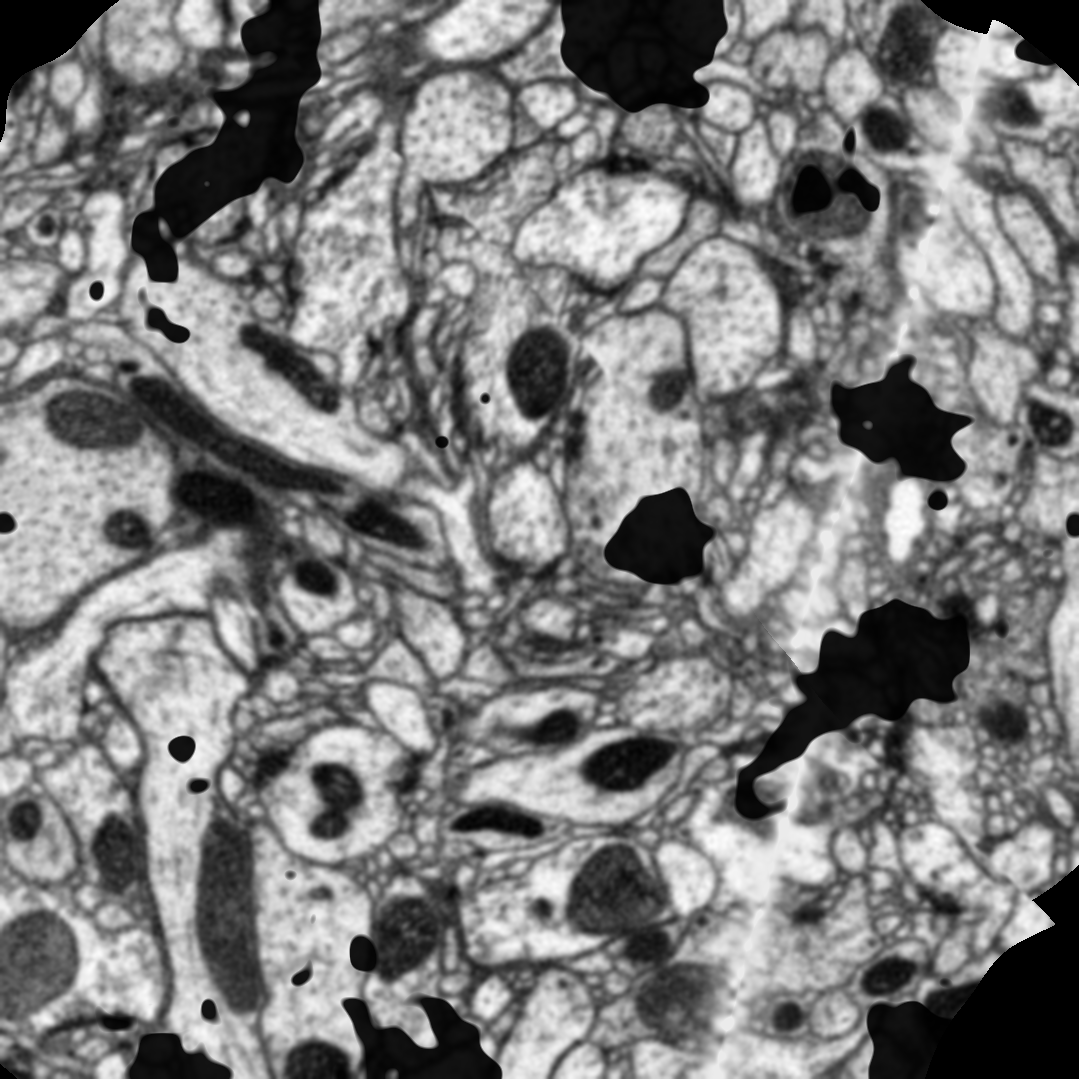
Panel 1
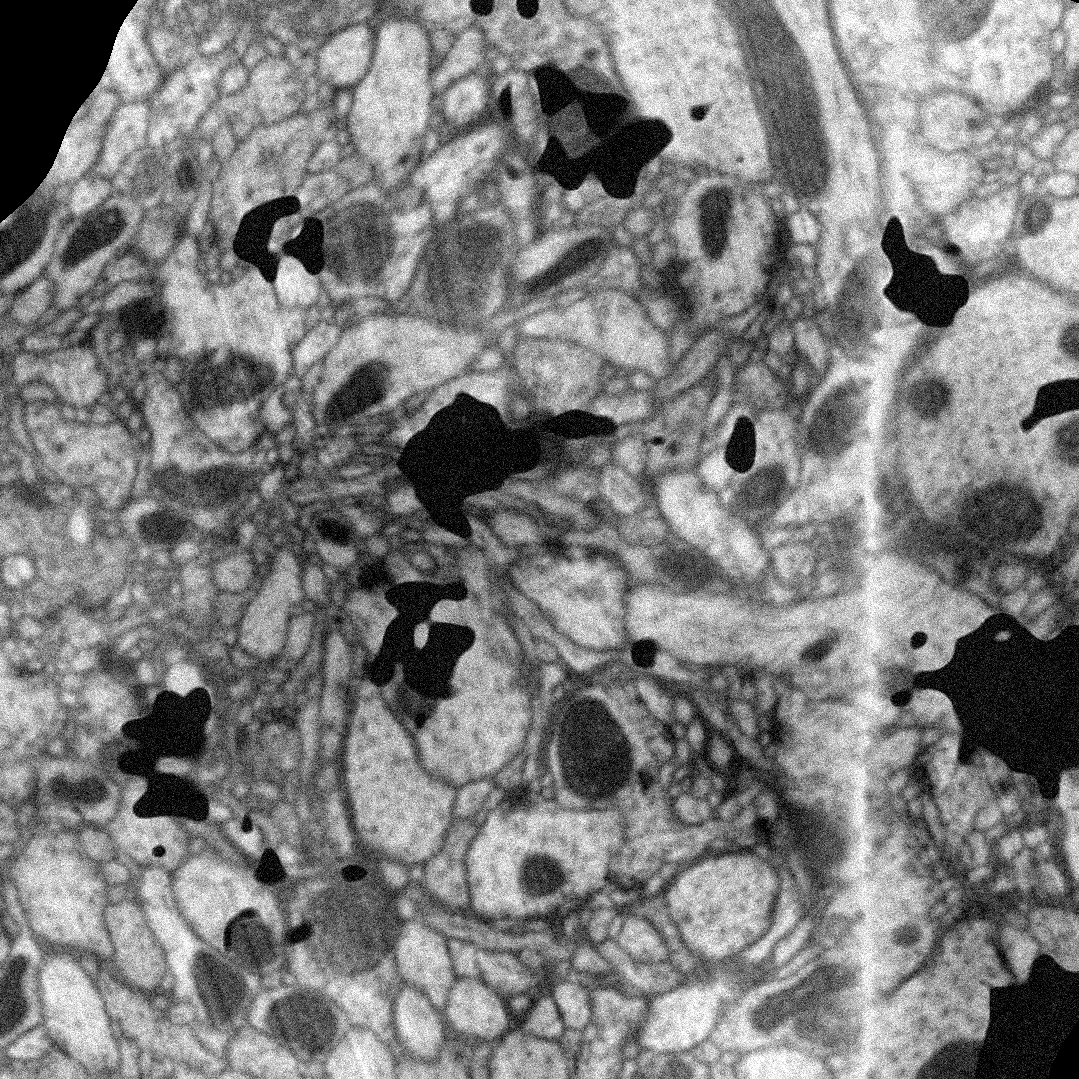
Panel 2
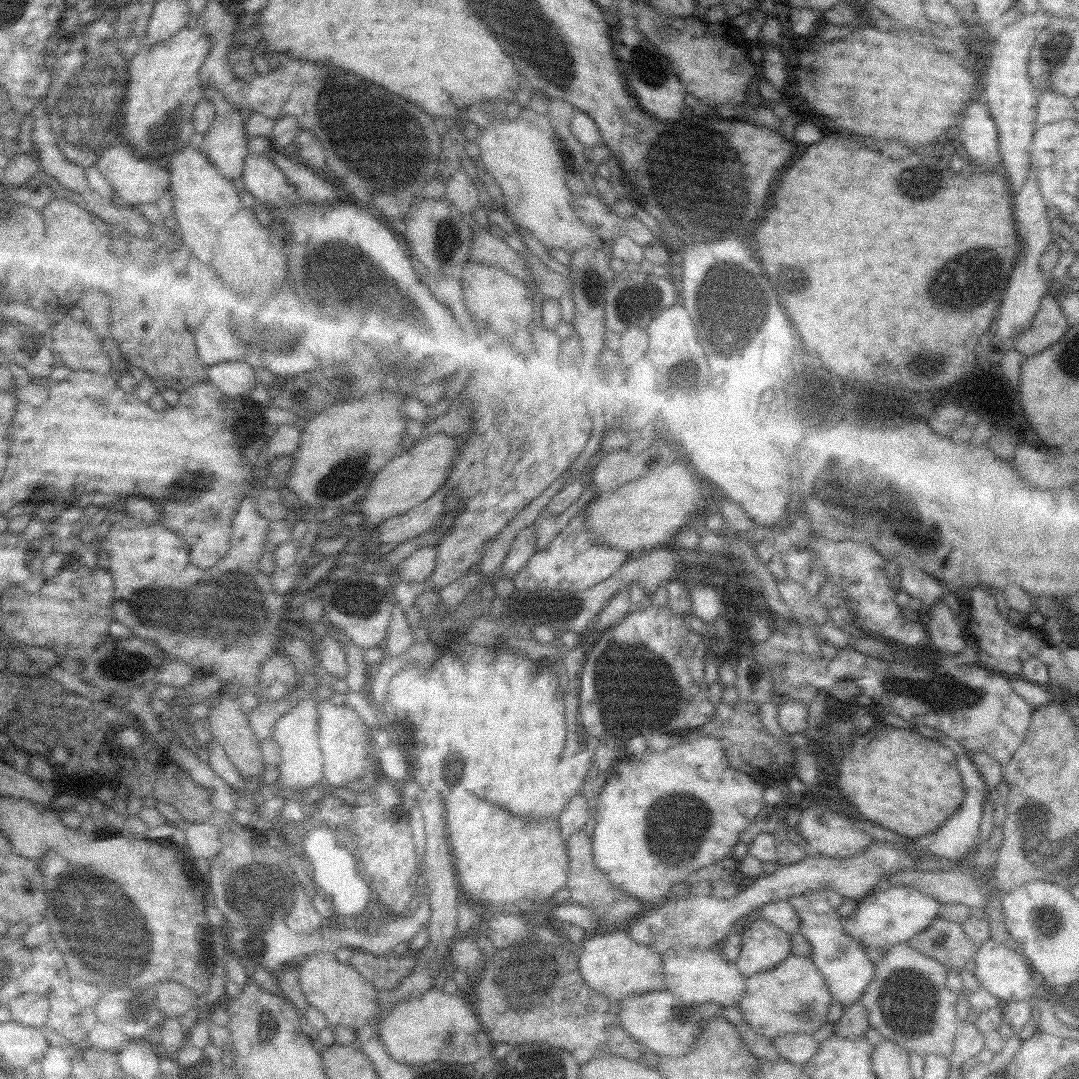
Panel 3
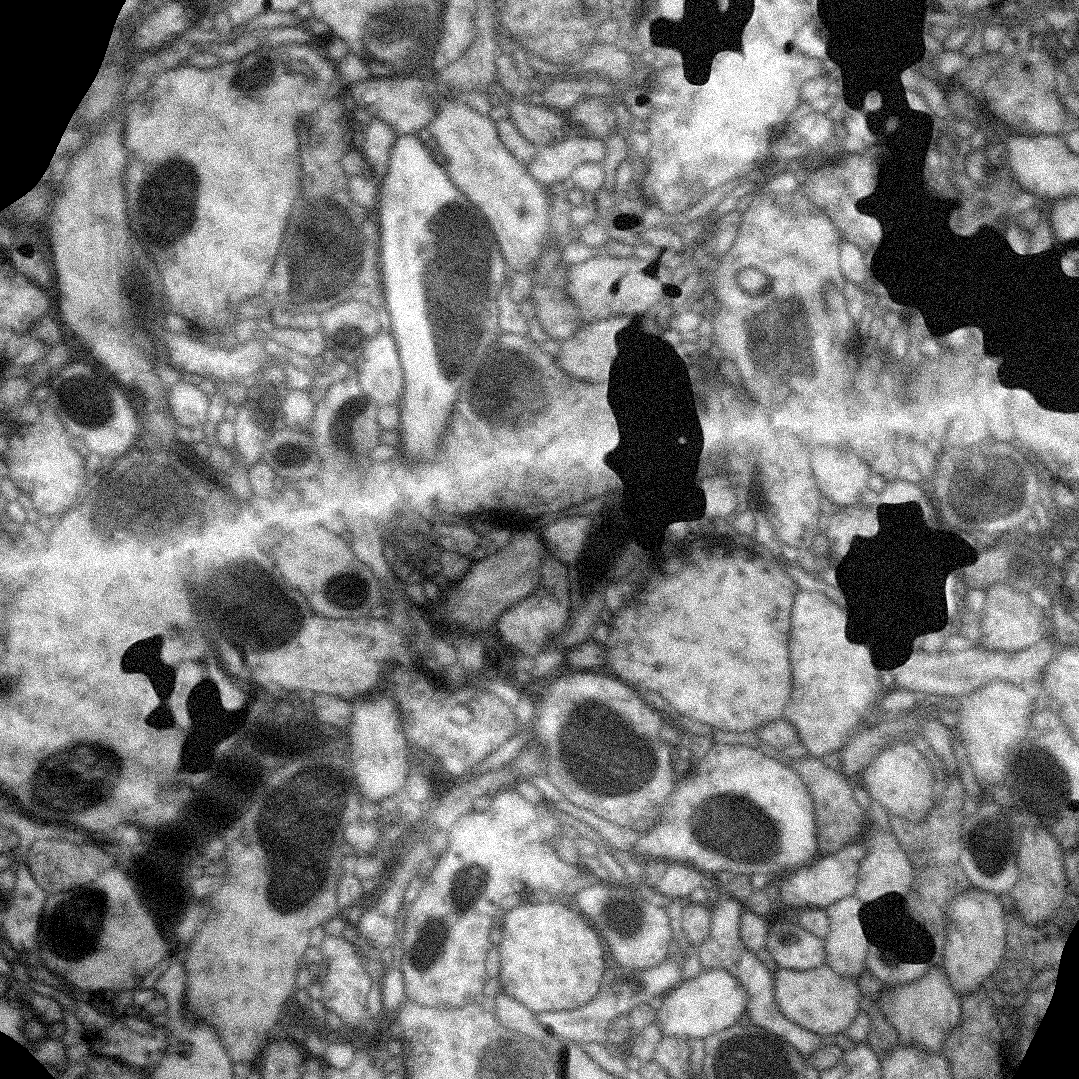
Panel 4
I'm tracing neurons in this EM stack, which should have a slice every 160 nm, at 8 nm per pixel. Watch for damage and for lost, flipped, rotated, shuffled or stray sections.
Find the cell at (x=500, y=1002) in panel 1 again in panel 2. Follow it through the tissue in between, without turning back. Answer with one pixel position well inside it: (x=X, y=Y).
(x=466, y=98)

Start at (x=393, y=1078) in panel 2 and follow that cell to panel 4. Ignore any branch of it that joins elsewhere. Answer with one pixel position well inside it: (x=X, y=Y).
(x=975, y=948)

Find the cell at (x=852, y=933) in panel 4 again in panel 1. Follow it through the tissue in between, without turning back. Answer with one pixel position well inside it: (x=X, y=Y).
(x=730, y=106)

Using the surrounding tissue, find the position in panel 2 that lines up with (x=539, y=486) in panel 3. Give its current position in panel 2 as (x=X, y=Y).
(x=532, y=504)

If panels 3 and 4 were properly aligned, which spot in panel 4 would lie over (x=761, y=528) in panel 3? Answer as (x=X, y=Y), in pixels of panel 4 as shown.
(x=404, y=742)

